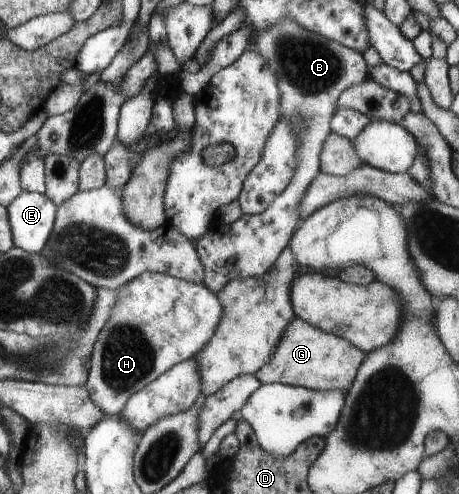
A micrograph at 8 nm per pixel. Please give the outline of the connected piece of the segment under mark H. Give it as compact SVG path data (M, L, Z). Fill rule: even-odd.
M147 271L120 286L109 318L91 348L85 390L104 416L117 415L130 396L170 366L194 357L217 328L221 303L202 284Z

